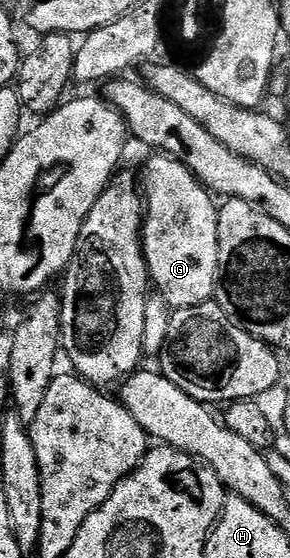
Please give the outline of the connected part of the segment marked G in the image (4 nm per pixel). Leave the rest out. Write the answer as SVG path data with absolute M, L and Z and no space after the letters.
M153 155L145 165L143 193L147 198L147 208L143 213L143 248L145 262L149 265L149 275L156 292L161 293L163 299L167 299L167 303L173 309L191 307L210 300L217 287L219 235L217 234L218 206L213 205L214 198L209 190L183 162L177 161L174 157Z

